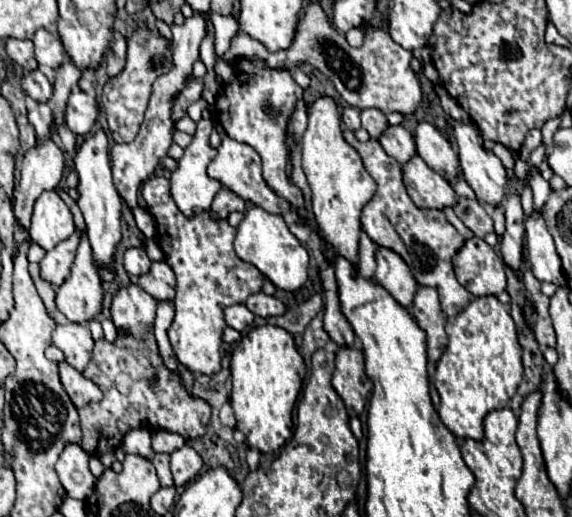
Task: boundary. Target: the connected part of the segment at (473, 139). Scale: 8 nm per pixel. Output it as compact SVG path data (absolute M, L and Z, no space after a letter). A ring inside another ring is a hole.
M451 119L451 131L457 143L457 153L461 159L461 171L465 181L471 185L471 189L477 193L477 199L485 205L497 205L505 199L505 189L507 189L507 173L499 157L495 157L493 151L487 151L483 147L483 139L473 123L465 123L459 119Z

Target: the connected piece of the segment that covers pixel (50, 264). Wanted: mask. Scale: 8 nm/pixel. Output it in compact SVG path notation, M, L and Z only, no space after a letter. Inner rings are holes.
M79 231L69 237L67 241L59 243L55 249L47 251L45 257L39 261L41 279L51 283L55 289L69 277L69 269L75 261L75 251L79 245Z

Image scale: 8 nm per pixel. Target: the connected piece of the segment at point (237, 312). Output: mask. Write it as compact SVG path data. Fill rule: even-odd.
M231 305L225 309L225 321L237 331L247 331L253 325L253 313L245 305Z

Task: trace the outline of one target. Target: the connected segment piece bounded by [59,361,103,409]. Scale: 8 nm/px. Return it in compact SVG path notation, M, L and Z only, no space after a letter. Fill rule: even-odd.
M65 361L59 363L59 373L61 373L61 383L63 383L65 391L77 409L83 409L87 403L101 401L101 397L103 397L101 389L93 381L85 379L77 369L73 369Z

